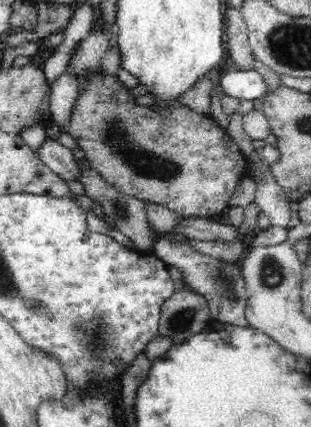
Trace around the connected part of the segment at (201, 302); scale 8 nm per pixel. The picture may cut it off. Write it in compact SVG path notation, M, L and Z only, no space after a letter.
M188 285L178 287L161 311L159 333L170 337L174 345L202 332L212 322L206 297Z

